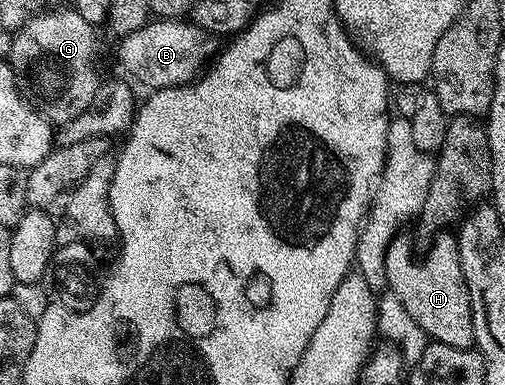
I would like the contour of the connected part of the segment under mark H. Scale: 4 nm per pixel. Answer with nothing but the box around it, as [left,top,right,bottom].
[386,233,474,347]

